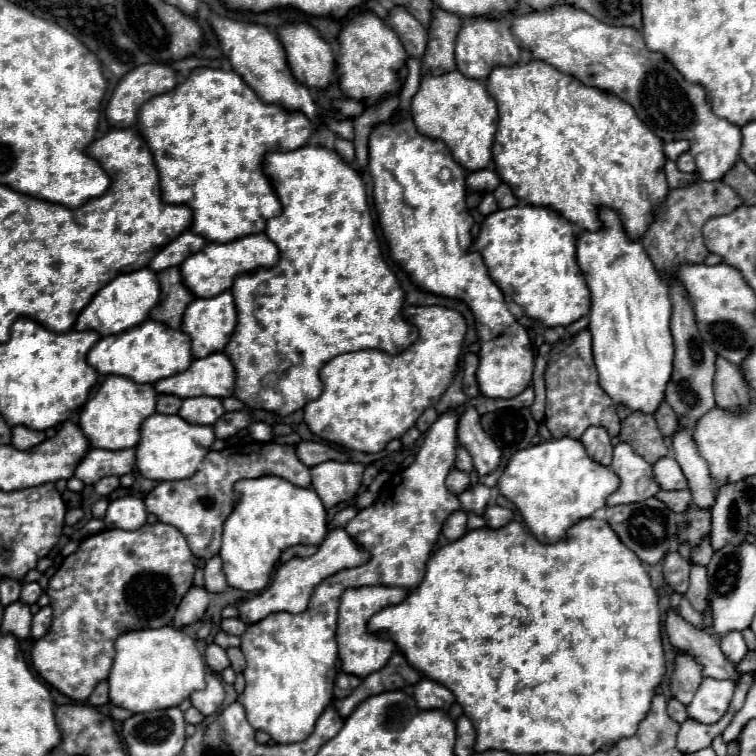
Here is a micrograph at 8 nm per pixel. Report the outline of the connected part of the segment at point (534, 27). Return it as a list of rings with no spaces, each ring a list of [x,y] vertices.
[[[557,4],[549,10],[515,14],[511,18],[511,32],[519,38],[519,46],[527,48],[535,60],[543,60],[557,70],[579,78],[587,86],[613,92],[629,102],[637,116],[663,142],[677,138],[689,140],[693,144],[697,172],[703,180],[721,180],[739,160],[739,126],[717,118],[707,102],[705,88],[687,82],[663,54],[651,52],[637,28],[609,26],[585,10]]]

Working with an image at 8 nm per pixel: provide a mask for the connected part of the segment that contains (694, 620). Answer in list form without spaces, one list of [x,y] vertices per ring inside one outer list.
[[[687,598],[681,600],[679,614],[681,614],[681,618],[685,618],[691,626],[695,626],[695,628],[703,628],[703,616],[701,616],[701,614],[699,614],[691,604],[689,604]]]

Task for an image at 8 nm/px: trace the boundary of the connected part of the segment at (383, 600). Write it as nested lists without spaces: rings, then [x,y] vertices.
[[[359,586],[359,588],[347,588],[341,596],[339,606],[339,624],[337,624],[337,644],[339,644],[339,658],[343,662],[343,670],[347,674],[355,674],[359,678],[369,676],[371,672],[381,670],[385,662],[395,652],[393,640],[383,640],[375,634],[369,634],[367,620],[381,608],[403,602],[409,592],[405,588],[397,586]]]

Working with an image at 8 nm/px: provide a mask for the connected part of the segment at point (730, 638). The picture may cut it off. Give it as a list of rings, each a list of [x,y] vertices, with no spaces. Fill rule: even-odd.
[[[731,630],[729,634],[725,634],[725,638],[721,638],[721,650],[731,662],[735,662],[735,664],[741,662],[741,658],[747,654],[747,646],[745,646],[741,632]]]

